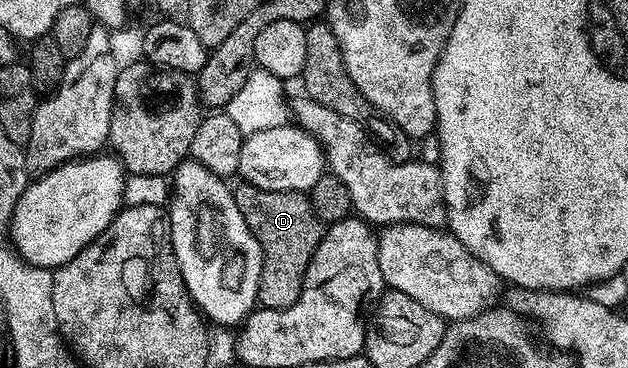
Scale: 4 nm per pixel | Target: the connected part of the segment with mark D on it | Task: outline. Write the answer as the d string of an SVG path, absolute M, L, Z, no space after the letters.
M246 182L239 184L232 189L237 210L262 252L257 302L266 310L286 310L299 300L306 269L325 231L324 223L315 216L308 195L302 191L271 192Z

